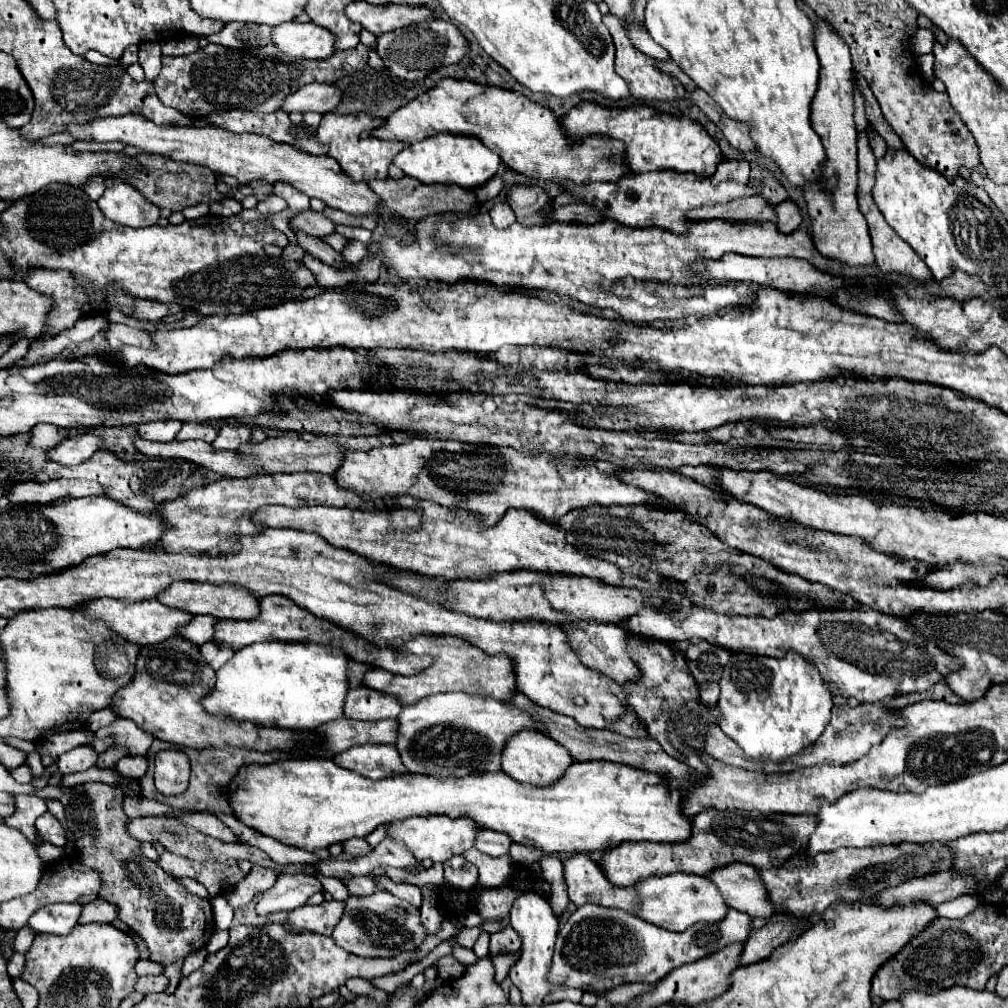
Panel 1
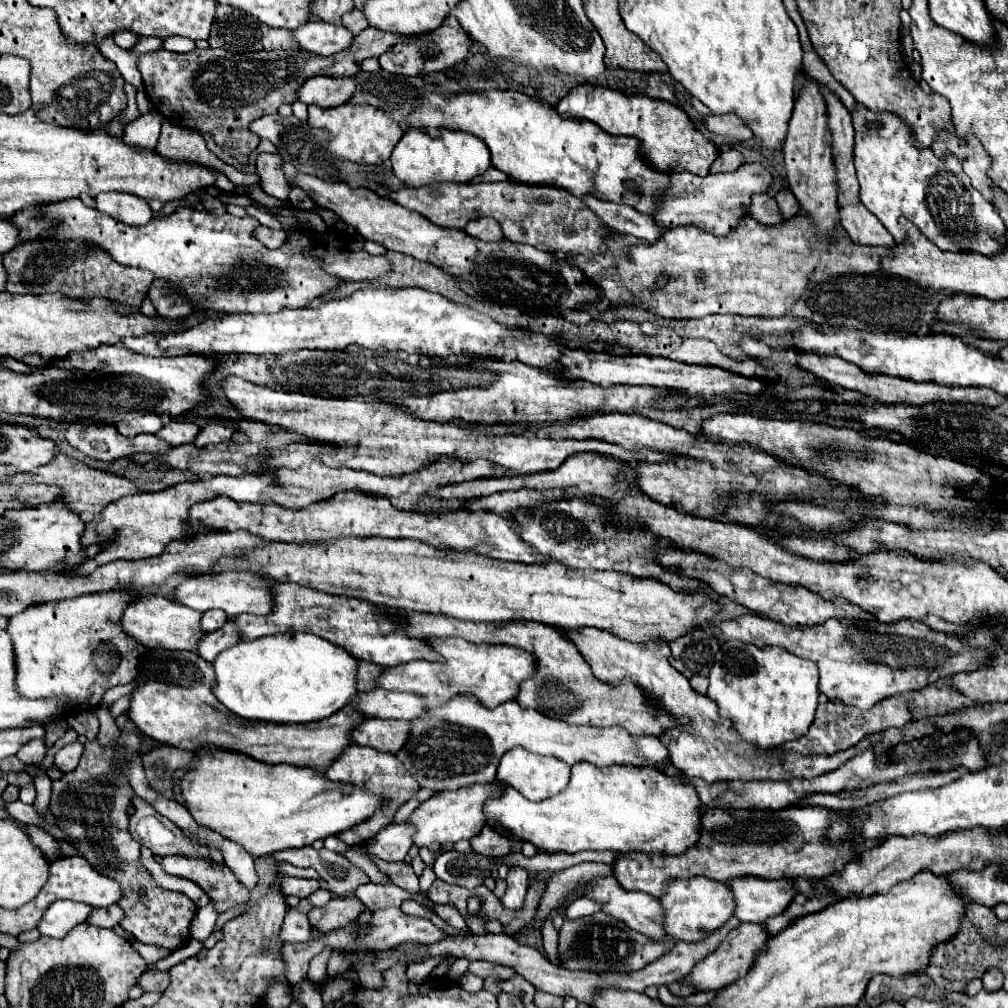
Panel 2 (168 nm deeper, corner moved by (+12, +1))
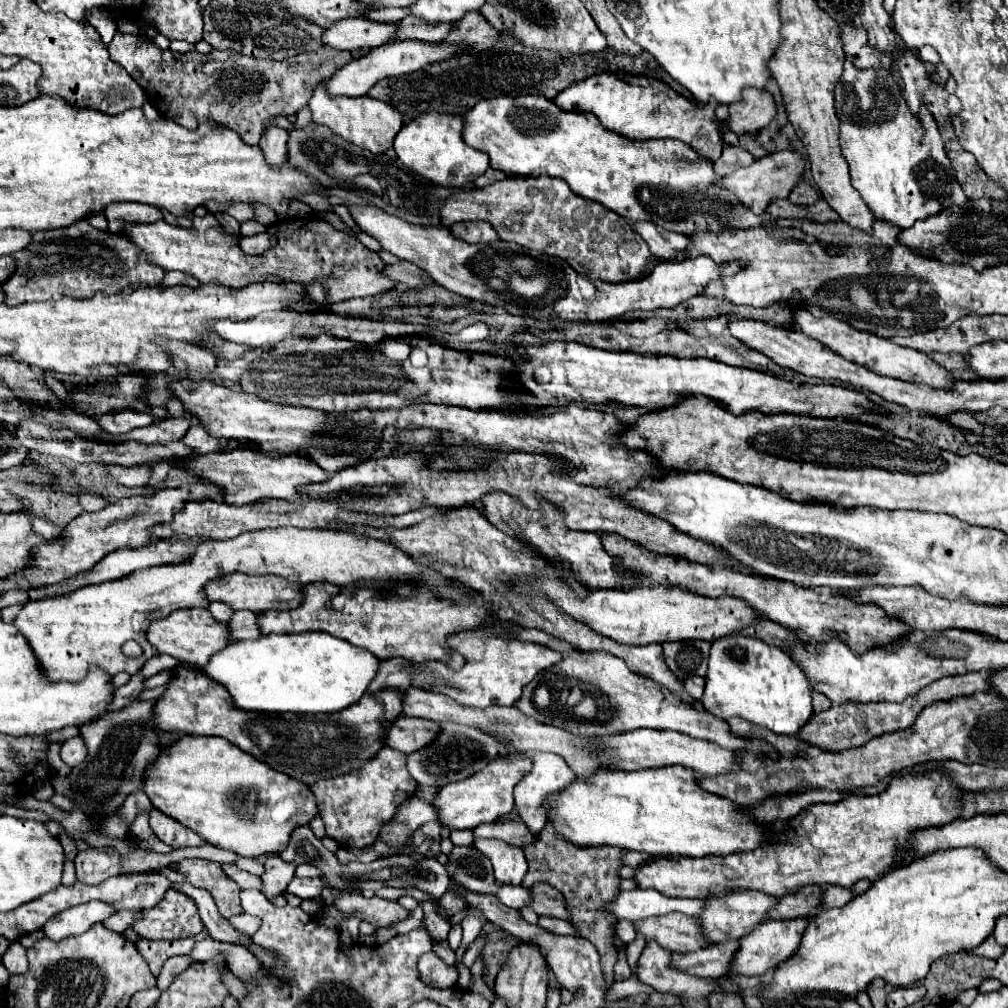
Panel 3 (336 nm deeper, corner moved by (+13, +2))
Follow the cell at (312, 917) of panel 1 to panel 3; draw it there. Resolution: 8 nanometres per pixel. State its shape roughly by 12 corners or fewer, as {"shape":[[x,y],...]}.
{"shape":[[346,894],[334,904],[374,928],[402,922],[410,910],[378,896]]}

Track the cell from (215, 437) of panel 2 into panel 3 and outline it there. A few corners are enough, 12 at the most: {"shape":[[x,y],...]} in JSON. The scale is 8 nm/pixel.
{"shape":[[190,426],[182,442],[196,454],[220,450],[222,440],[208,438],[202,426]]}

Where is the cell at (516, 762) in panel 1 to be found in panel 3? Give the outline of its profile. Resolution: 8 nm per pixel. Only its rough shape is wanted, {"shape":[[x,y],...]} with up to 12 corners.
{"shape":[[526,752],[532,770],[514,788],[522,822],[538,834],[544,804],[576,774],[564,758]]}

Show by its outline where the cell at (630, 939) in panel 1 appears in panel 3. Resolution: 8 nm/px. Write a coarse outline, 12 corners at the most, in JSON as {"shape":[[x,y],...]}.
{"shape":[[616,938],[618,962],[614,966],[614,978],[626,980],[630,966],[624,956],[624,944]]}

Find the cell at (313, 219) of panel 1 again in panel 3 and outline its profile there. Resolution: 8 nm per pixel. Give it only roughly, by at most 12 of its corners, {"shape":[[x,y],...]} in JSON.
{"shape":[[264,232],[240,238],[244,254],[258,256],[276,246],[276,236]]}

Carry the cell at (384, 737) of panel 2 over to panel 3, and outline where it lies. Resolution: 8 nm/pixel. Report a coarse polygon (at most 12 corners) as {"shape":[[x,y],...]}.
{"shape":[[400,716],[386,744],[404,754],[432,744],[440,722]]}

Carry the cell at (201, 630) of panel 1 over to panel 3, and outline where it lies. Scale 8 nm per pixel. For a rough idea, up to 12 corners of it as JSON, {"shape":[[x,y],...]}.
{"shape":[[212,602],[208,610],[218,622],[228,622],[234,610],[224,602]]}

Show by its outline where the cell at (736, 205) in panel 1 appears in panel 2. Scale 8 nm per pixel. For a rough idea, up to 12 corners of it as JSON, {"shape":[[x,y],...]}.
{"shape":[[767,193],[753,195],[747,213],[759,223],[781,223],[777,203]]}

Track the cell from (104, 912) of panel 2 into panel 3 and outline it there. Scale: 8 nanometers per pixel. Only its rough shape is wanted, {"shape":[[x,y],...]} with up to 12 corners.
{"shape":[[118,910],[108,922],[108,930],[122,934],[132,928],[140,912]]}

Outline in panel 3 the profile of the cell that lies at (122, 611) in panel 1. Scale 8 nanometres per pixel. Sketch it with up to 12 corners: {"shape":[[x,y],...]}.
{"shape":[[206,608],[150,624],[158,652],[204,668],[230,644]]}

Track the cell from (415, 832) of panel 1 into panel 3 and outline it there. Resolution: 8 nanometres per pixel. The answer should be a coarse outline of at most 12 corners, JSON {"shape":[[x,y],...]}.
{"shape":[[500,756],[434,806],[450,830],[474,830],[514,808],[528,756]]}

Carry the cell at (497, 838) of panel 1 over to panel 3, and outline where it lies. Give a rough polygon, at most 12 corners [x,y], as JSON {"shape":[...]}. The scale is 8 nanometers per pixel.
{"shape":[[490,822],[473,830],[476,838],[498,838],[528,846],[536,836],[524,822]]}

